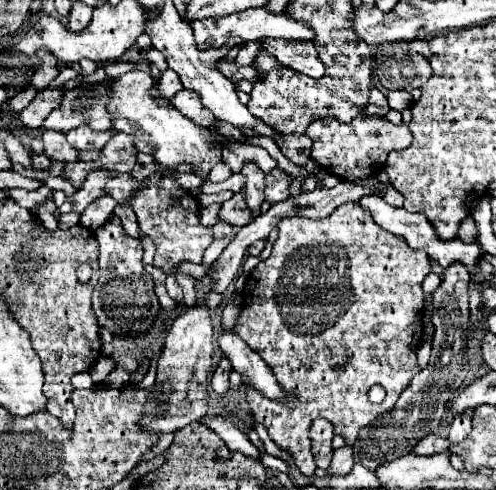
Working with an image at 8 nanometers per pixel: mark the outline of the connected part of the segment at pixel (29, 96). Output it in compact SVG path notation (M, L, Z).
M28 85L26 91L20 91L16 97L12 97L12 101L8 103L8 111L10 111L10 113L20 113L20 111L36 97L36 93L38 93L38 91L36 91L32 85Z

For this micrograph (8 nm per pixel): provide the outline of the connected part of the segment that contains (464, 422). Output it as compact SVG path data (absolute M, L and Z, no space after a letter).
M458 415L458 417L452 421L452 425L450 425L450 435L448 435L448 439L450 439L452 443L460 443L460 441L464 441L464 439L468 437L470 429L472 429L470 419L468 419L466 415Z

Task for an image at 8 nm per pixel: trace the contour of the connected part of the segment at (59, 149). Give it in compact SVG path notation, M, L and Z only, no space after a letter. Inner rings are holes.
M44 131L42 141L44 141L44 153L46 153L50 159L76 161L76 149L70 147L70 143L68 143L66 137L64 137L64 133Z

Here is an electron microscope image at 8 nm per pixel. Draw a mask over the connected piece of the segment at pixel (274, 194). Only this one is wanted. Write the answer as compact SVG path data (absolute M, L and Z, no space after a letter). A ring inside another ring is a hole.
M274 167L268 175L266 175L266 201L270 203L278 203L282 199L286 199L290 195L288 191L290 187L290 179L286 177L286 173L280 167Z

